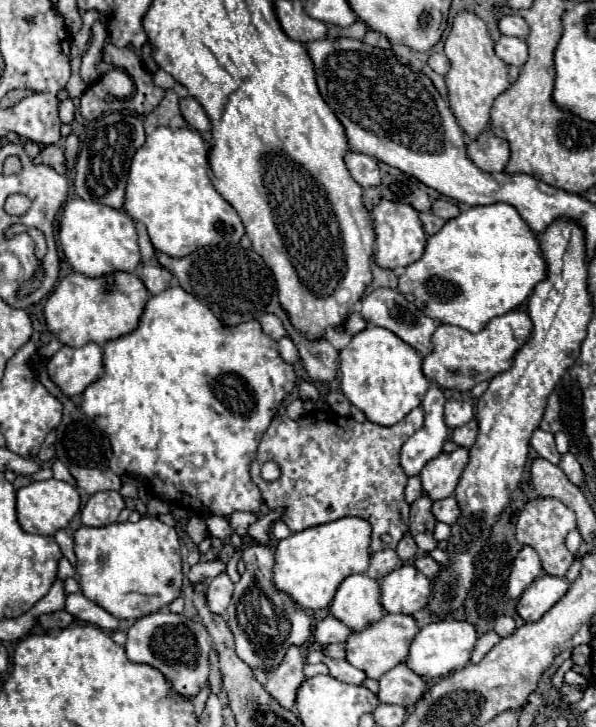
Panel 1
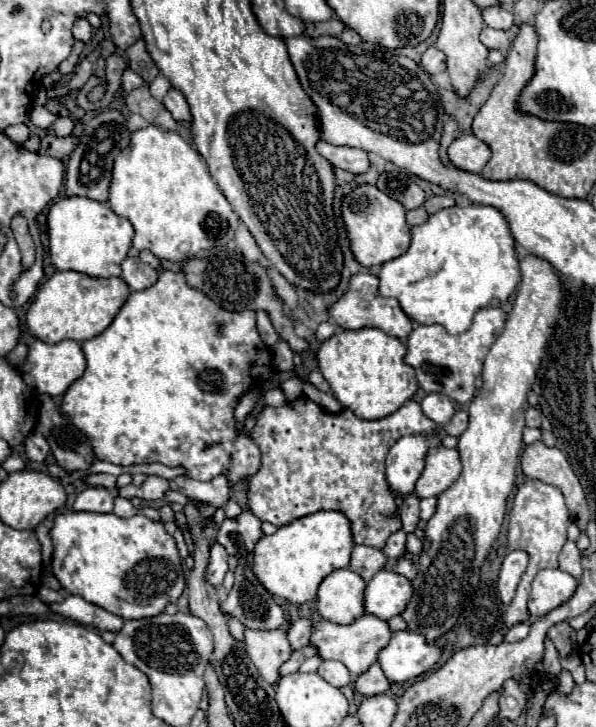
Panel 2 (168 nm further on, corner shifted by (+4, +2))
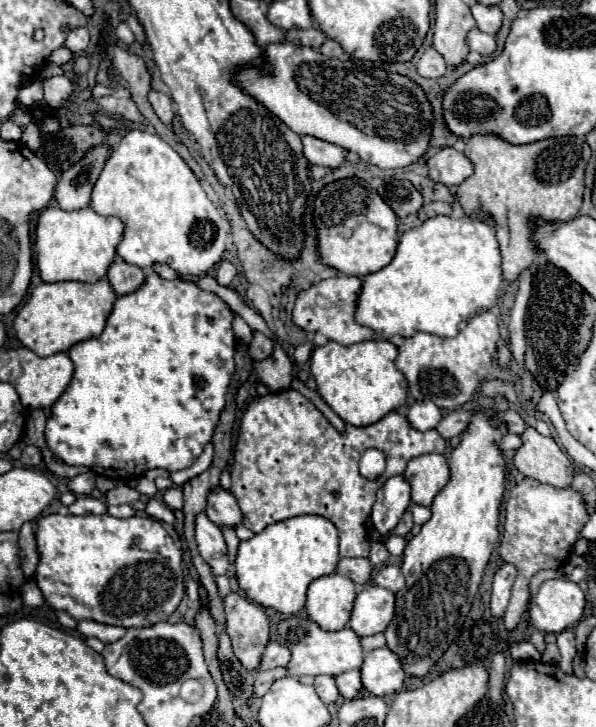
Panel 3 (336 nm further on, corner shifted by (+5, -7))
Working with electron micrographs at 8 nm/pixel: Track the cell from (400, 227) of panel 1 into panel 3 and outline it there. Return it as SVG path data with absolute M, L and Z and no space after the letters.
M344 178L326 184L314 198L314 228L318 234L318 258L322 264L348 274L366 276L390 264L398 244L398 216L378 196L378 192L360 178Z

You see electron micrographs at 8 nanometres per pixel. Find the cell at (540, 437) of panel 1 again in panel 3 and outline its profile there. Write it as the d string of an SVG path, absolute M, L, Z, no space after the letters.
M506 434L496 444L498 444L500 450L516 450L516 448L522 446L522 440L520 440L518 434Z

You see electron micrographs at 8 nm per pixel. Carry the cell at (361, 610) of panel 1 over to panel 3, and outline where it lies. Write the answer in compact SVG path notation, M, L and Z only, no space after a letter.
M320 576L312 580L306 596L306 612L322 630L342 630L348 626L356 596L356 586L348 576Z

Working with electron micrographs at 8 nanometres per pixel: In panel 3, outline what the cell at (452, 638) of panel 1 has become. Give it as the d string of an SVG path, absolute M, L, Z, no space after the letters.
M386 646L376 648L364 656L360 668L362 688L372 696L386 696L402 690L404 682L408 680L406 672L396 654L392 654Z

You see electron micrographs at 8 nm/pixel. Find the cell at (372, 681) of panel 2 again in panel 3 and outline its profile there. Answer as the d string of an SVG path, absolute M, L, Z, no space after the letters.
M354 670L354 672L342 672L334 680L336 680L338 692L340 692L340 696L344 700L356 698L358 692L362 690L362 682L360 682L360 672L358 670Z

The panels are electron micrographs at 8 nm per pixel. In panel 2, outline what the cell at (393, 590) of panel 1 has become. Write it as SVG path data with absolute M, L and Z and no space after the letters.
M381 569L371 581L367 581L365 613L377 615L381 619L391 619L403 613L403 607L407 607L407 599L411 599L411 581L391 569Z

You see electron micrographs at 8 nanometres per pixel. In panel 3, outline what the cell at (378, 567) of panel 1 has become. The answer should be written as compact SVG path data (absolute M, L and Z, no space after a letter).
M340 558L336 572L348 576L356 584L366 584L372 576L372 564L368 558Z

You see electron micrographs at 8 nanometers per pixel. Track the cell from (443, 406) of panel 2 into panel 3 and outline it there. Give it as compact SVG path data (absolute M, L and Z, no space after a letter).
M422 400L422 402L414 402L410 406L406 420L416 430L432 430L442 420L442 412L432 400Z

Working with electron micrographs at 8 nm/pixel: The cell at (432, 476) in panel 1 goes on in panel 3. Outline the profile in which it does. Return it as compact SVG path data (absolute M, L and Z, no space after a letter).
M422 454L408 462L402 476L412 488L412 502L430 506L434 496L450 480L450 470L442 454Z

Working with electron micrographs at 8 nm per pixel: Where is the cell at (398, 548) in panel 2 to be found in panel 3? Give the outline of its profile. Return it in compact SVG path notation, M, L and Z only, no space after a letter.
M372 542L370 544L370 556L368 556L368 560L374 564L374 566L380 566L380 564L384 564L384 562L388 562L388 550L386 550L386 546L382 544L382 542Z

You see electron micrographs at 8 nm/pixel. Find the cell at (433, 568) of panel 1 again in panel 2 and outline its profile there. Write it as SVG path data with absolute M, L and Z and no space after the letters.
M401 557L397 561L397 565L395 565L395 571L405 575L407 579L415 579L415 575L417 575L417 567L415 567L415 563L409 557Z

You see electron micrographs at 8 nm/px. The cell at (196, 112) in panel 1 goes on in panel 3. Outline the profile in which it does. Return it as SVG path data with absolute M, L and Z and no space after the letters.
M150 90L150 92L148 92L148 102L150 102L152 110L156 112L156 116L158 116L164 124L170 124L170 122L172 122L174 112L172 112L172 100L170 100L168 94Z

